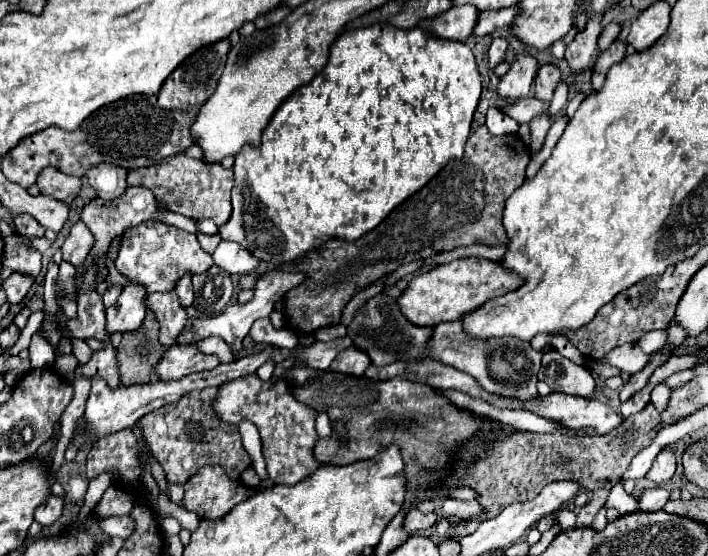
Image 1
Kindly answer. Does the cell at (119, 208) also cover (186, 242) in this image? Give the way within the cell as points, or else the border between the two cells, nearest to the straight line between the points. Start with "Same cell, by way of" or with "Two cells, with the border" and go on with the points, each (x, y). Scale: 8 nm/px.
Two cells, with the border (123, 235), (127, 228), (132, 228), (149, 220), (163, 221), (168, 225), (178, 227), (178, 229), (196, 234)

